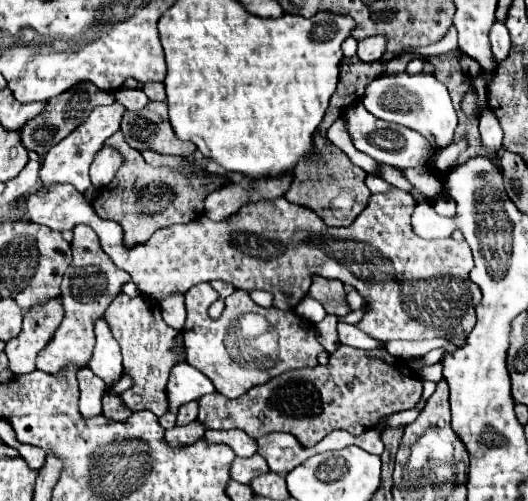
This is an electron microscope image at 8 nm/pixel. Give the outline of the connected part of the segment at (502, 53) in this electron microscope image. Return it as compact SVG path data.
M495 22L491 26L489 38L491 38L491 46L493 46L493 60L499 64L499 62L503 62L507 58L509 48L511 48L511 38L509 38L509 32L507 32L505 24Z

